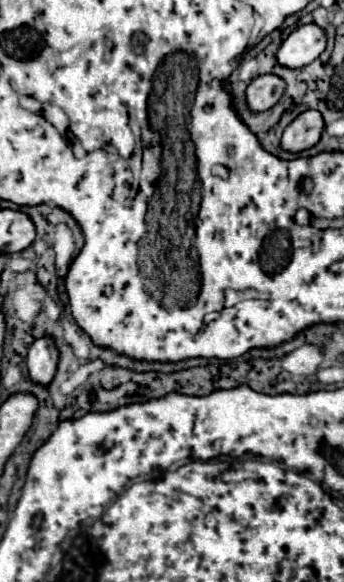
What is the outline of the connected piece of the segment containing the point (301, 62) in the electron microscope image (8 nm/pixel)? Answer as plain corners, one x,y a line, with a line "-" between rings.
303,24
295,28
277,52
279,64
287,68
301,68
319,58
327,46
325,30
317,24

